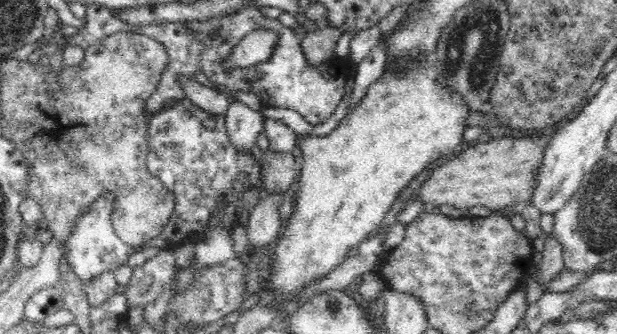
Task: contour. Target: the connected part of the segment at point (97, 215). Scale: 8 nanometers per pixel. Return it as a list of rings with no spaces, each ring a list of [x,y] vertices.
[[[103,193],[92,203],[92,206],[83,212],[75,221],[68,237],[68,254],[66,260],[71,272],[78,277],[83,286],[87,286],[94,277],[99,277],[103,273],[113,272],[117,267],[127,264],[127,259],[134,251],[141,250],[142,247],[128,246],[115,233],[111,219],[114,198]]]

